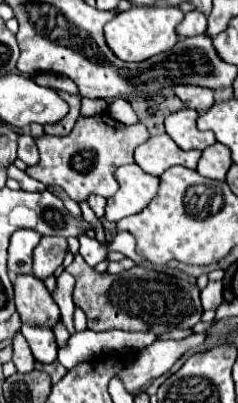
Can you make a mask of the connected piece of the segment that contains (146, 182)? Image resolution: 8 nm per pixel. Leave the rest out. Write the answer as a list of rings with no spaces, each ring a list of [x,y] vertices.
[[[137,164],[119,166],[115,170],[115,180],[119,182],[119,190],[115,196],[107,198],[105,206],[105,218],[109,222],[119,222],[121,218],[143,210],[159,188],[159,178],[143,172]]]

